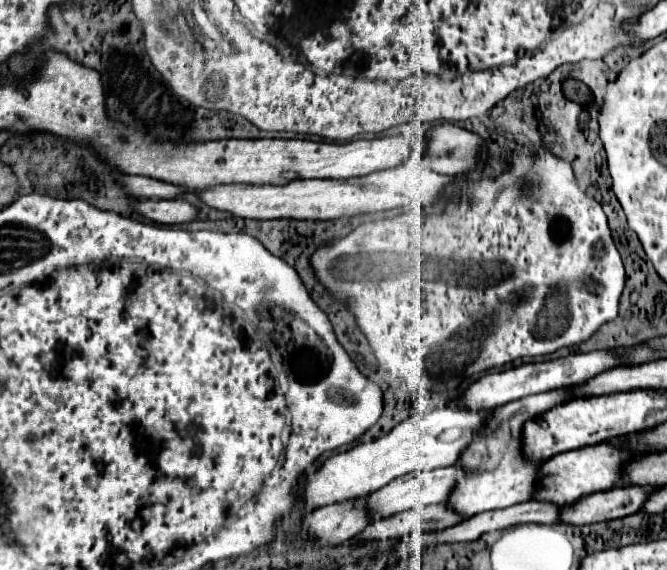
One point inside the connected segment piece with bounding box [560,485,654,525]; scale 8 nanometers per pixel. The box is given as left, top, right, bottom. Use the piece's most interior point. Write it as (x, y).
(615, 503)

